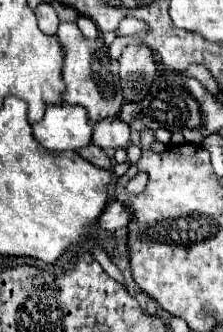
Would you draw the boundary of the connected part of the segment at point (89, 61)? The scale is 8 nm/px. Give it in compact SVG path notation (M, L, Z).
M60 23L56 35L66 51L64 69L62 69L62 77L66 83L66 89L62 93L64 103L82 105L88 111L88 117L92 123L118 115L124 105L124 95L120 89L120 79L118 79L118 61L110 57L104 41L102 39L86 39L80 33L76 23Z

